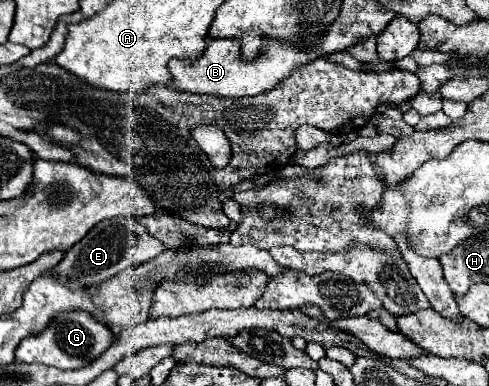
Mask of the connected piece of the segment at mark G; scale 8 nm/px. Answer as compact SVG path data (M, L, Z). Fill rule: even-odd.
M64 312L58 314L42 334L24 338L16 348L16 360L28 364L38 362L60 370L76 370L76 368L84 368L90 360L104 354L112 342L114 342L114 334L106 324L96 322L86 312Z

